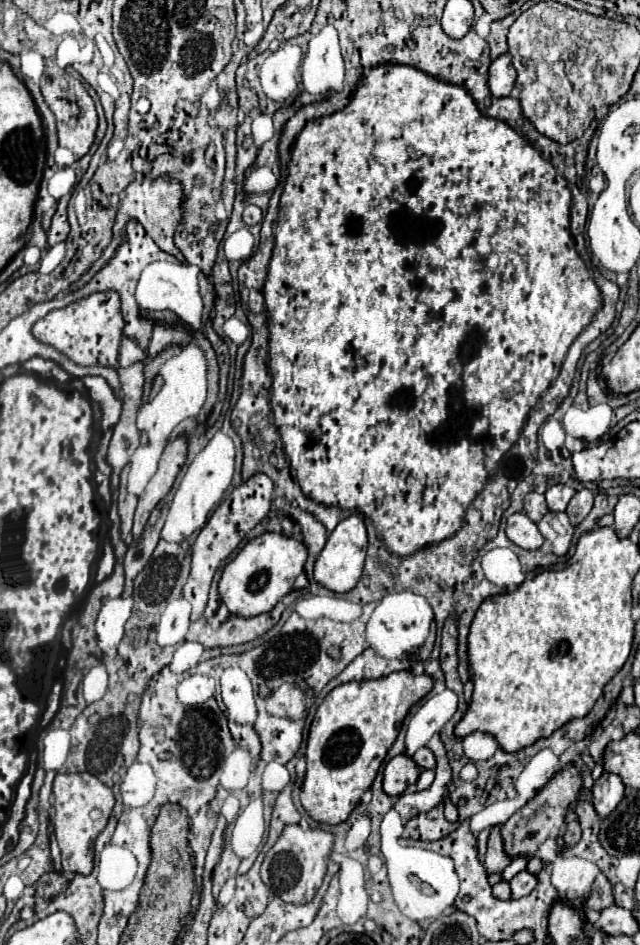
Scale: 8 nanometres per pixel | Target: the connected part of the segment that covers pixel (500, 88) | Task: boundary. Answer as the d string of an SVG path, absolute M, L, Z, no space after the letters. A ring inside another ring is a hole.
M508 53L496 57L490 63L490 91L494 97L508 97L516 83L516 69L512 65L512 57Z

